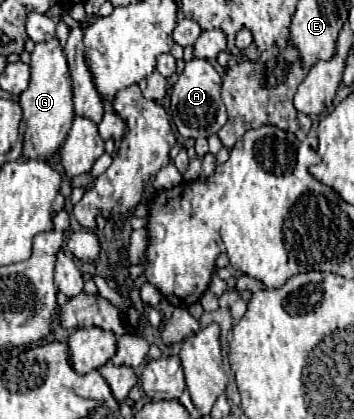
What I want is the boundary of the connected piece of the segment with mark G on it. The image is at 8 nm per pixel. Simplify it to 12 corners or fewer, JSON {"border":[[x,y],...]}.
{"border":[[58,39],[36,43],[20,95],[24,157],[50,159],[74,117]]}

